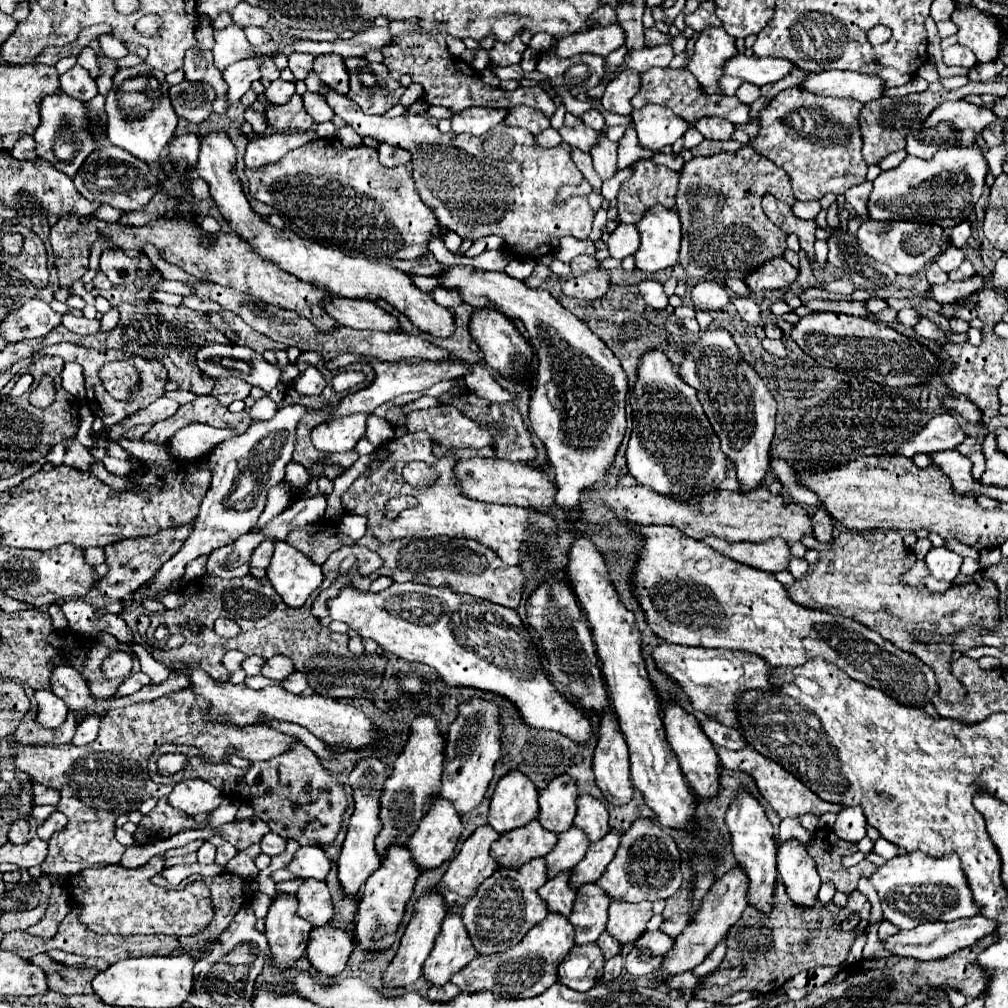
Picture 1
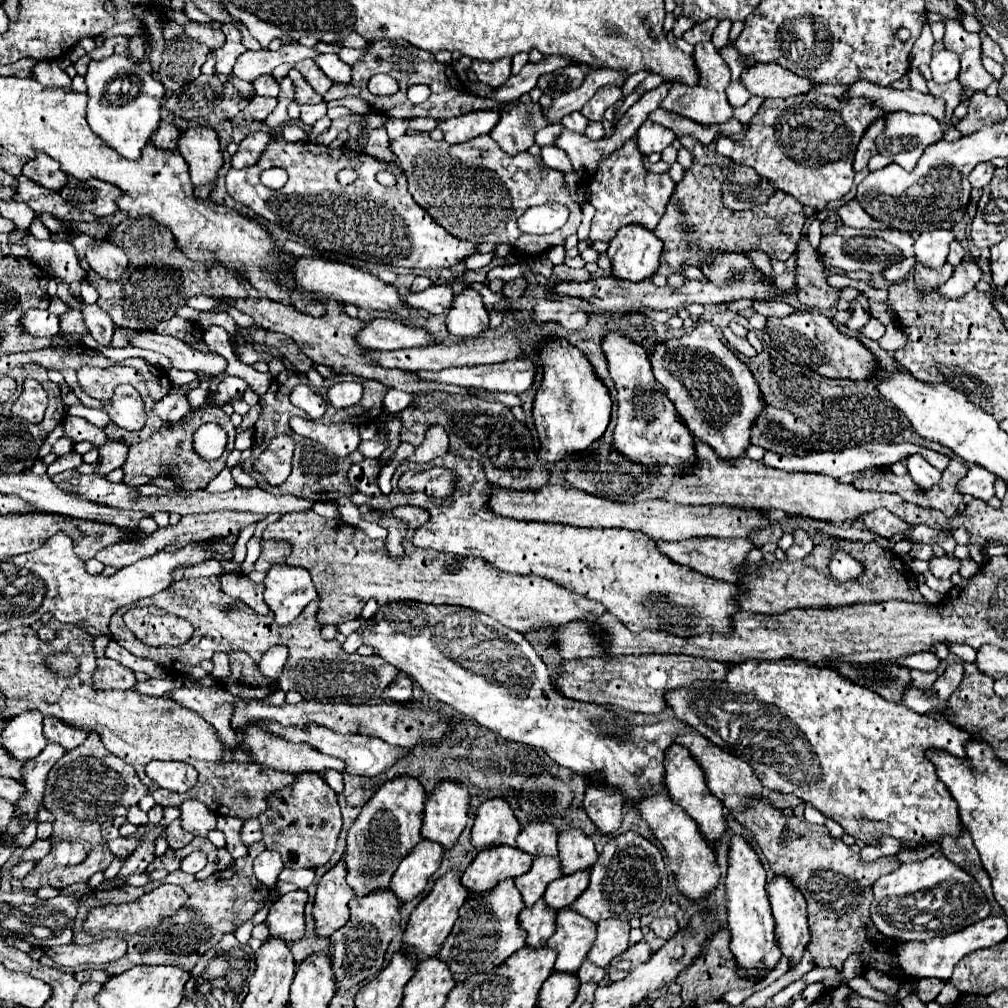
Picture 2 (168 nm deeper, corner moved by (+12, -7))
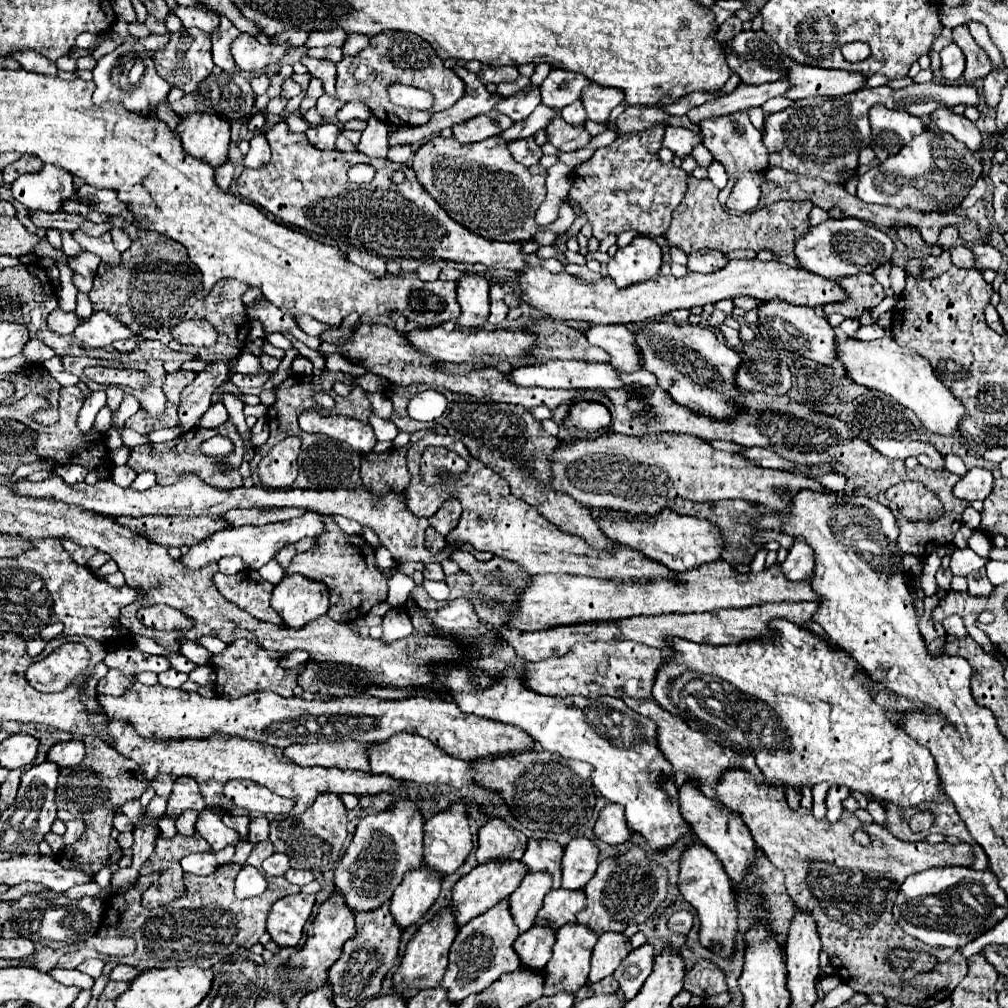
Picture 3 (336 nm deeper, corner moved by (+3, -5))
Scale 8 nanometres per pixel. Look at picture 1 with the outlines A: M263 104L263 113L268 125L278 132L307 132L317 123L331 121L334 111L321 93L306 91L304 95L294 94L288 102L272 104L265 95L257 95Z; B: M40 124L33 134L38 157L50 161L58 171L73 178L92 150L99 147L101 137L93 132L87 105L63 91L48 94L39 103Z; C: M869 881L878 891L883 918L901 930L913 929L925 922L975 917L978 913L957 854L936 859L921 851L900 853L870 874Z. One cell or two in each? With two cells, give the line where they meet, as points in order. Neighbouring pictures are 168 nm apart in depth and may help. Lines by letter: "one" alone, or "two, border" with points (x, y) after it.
A: two, border (301, 96), (302, 104), (315, 124)
B: one
C: one

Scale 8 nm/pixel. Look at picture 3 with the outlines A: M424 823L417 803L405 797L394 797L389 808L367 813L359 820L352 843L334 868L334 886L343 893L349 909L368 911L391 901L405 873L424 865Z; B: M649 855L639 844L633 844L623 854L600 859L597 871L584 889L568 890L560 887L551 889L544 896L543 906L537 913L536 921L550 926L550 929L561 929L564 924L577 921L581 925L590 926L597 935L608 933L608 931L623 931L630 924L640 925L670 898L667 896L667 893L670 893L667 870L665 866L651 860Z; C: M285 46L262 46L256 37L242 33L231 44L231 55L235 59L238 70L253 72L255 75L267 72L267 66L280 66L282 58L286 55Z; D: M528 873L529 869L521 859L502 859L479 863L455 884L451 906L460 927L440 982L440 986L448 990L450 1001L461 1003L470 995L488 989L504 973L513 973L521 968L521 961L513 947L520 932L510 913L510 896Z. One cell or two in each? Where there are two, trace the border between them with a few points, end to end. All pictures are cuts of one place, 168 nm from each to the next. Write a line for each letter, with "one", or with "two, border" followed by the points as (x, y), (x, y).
A: one
B: two, border (584, 889), (585, 906), (575, 915), (576, 920)
C: one
D: two, border (509, 897), (504, 897), (495, 905), (469, 919), (460, 927)

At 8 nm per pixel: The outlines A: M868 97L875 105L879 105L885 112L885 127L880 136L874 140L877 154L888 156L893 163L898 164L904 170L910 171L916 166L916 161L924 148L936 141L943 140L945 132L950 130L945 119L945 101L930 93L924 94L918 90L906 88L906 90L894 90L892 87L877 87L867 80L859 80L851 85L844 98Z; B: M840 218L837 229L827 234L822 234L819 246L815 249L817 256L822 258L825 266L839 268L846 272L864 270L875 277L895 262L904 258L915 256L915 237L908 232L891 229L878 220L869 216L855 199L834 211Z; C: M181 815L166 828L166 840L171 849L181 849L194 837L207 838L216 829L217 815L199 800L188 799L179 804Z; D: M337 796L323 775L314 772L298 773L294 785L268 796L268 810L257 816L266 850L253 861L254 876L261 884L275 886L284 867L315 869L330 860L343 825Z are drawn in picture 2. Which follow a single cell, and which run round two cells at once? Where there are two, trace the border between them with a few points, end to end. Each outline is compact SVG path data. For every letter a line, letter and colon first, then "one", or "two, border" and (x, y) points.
A: two, border (885, 113), (896, 110), (917, 114), (928, 113), (939, 123), (940, 130), (943, 133)
B: two, border (839, 224), (854, 228), (888, 228)
C: two, border (179, 818), (180, 826), (195, 836)
D: two, border (266, 849), (275, 850), (285, 866)

